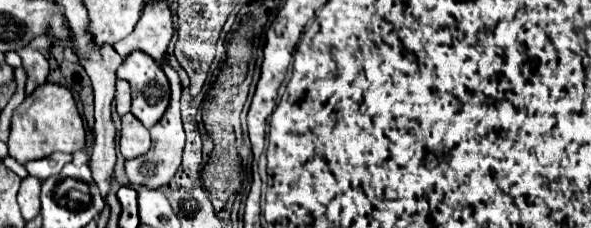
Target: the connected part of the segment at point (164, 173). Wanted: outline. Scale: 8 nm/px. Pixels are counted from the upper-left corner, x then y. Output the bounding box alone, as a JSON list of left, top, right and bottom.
[125,64,185,188]

